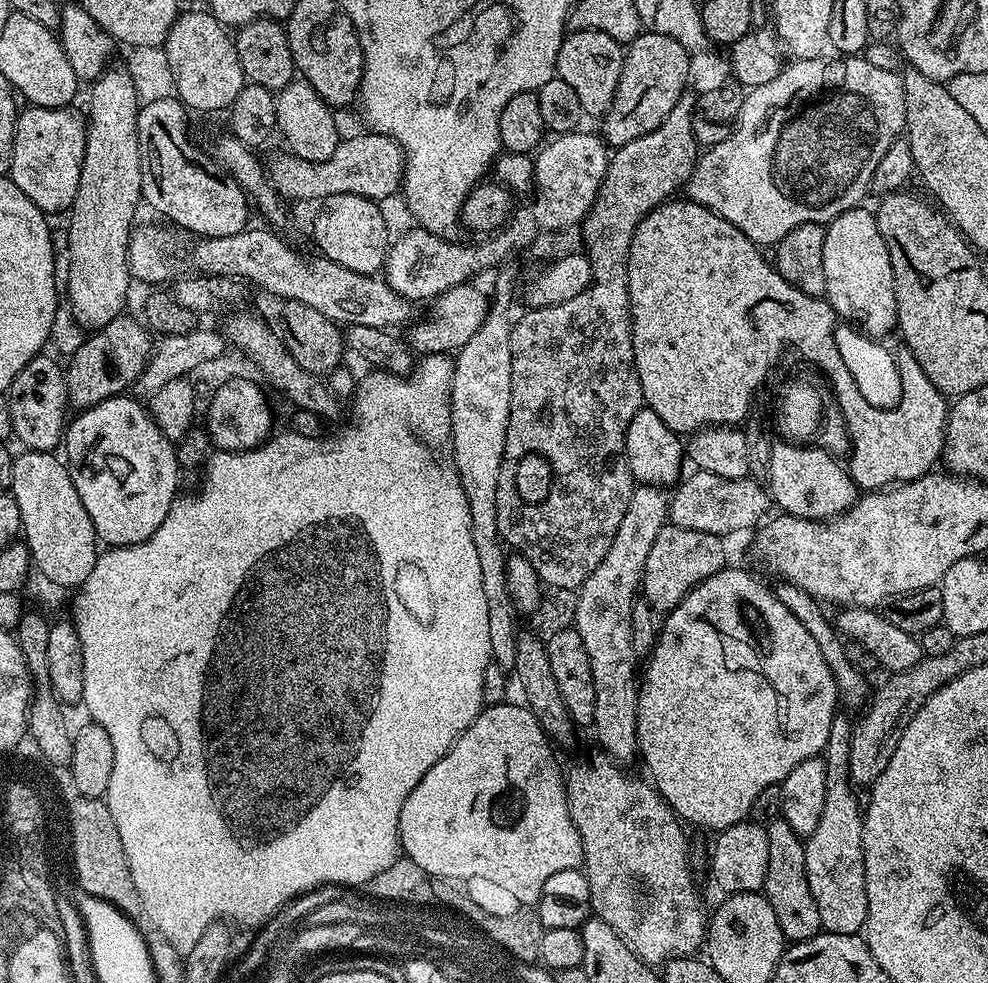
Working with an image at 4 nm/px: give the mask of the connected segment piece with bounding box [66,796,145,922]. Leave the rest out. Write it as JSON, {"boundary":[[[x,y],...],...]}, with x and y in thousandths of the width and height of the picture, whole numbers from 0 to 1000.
{"boundary":[[[81,810],[67,828],[67,835],[72,842],[71,871],[77,882],[80,906],[106,916],[135,938],[144,936],[147,933],[144,914],[140,914],[140,901],[132,893],[132,877],[128,877],[128,865],[123,865],[123,852],[119,852],[119,840],[115,840],[115,828],[111,828],[108,817],[96,810]]]}

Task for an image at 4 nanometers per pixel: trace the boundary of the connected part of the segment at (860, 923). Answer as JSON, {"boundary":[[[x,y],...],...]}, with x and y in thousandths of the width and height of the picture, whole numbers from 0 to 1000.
{"boundary":[[[848,724],[841,732],[840,749],[837,751],[837,759],[832,766],[832,772],[836,779],[836,810],[837,820],[834,821],[832,836],[828,838],[828,844],[822,850],[815,854],[814,868],[816,869],[816,887],[820,897],[820,905],[824,909],[824,918],[828,918],[828,934],[833,947],[844,950],[867,951],[873,945],[879,929],[877,918],[877,889],[874,877],[874,862],[872,861],[873,831],[872,824],[865,810],[859,789],[859,769],[862,757],[864,734],[862,730]]]}

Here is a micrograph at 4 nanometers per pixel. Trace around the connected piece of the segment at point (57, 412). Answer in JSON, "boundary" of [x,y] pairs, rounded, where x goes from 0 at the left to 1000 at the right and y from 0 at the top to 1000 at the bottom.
{"boundary":[[[49,360],[34,363],[19,378],[8,398],[12,440],[29,459],[56,459],[63,450],[69,420],[69,398],[64,373]]]}

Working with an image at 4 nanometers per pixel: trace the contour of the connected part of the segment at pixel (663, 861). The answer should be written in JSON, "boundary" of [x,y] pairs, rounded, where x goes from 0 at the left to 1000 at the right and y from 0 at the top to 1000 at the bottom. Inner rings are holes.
{"boundary":[[[606,768],[585,774],[573,785],[575,823],[589,852],[589,886],[595,893],[600,929],[616,940],[635,958],[643,973],[657,983],[671,982],[683,973],[707,969],[715,956],[718,933],[715,928],[713,932],[713,916],[704,908],[700,887],[696,884],[693,839],[659,797],[651,798],[646,790],[635,789],[624,774]]]}

